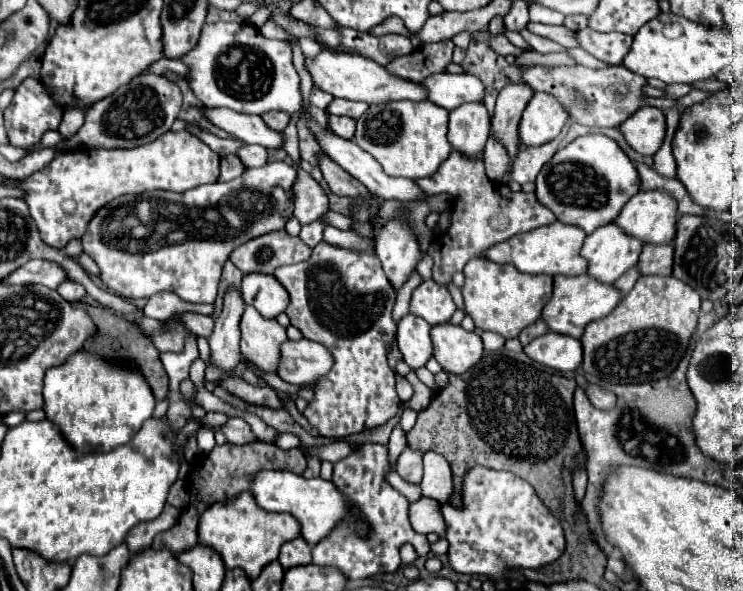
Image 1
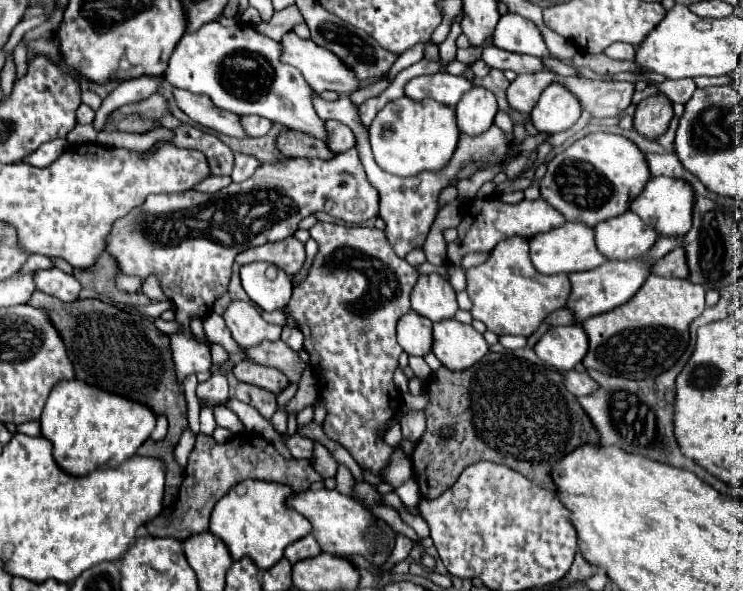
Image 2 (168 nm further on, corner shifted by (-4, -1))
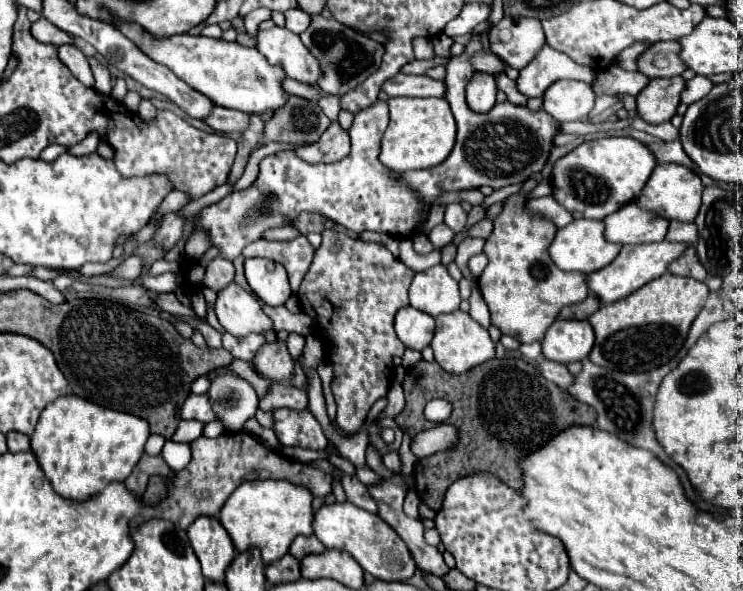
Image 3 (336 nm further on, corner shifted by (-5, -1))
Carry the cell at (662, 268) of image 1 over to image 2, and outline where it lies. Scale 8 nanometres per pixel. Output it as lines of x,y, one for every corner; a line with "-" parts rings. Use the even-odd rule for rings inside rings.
678,245
674,251
664,255
660,261
656,261
656,265
652,267
652,273
658,277
680,277
680,279
688,277
684,249

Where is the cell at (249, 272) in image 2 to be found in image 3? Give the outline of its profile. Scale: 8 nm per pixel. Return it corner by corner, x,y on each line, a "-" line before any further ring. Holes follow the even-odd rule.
245,259
245,277
253,289
253,293
271,307
283,305
289,295
291,287
287,281
287,271
283,265
275,263
275,269
267,269
267,259

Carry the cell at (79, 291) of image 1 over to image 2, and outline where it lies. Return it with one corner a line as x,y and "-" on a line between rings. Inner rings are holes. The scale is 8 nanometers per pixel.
46,269
36,273
38,273
38,291
54,295
62,301
78,299
82,291
82,283
74,275
62,273
60,269

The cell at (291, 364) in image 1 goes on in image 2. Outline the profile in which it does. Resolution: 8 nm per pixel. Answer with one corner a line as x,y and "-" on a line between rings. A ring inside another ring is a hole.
262,341
262,345
256,345
254,349
244,349
244,353
254,363
282,371
290,383
298,383
302,371
308,367
306,361
302,361
300,355
284,341

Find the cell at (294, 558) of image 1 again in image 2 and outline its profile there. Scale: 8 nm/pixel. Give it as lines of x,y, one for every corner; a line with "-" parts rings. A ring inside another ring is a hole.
306,535
306,537
294,541
292,545
288,545
288,547
284,549
284,557
286,557
292,565
298,563
298,561
302,561
302,559
316,557
316,555
320,555
320,553
322,553
322,549
320,549
320,545
316,543
316,539
314,539
312,535

